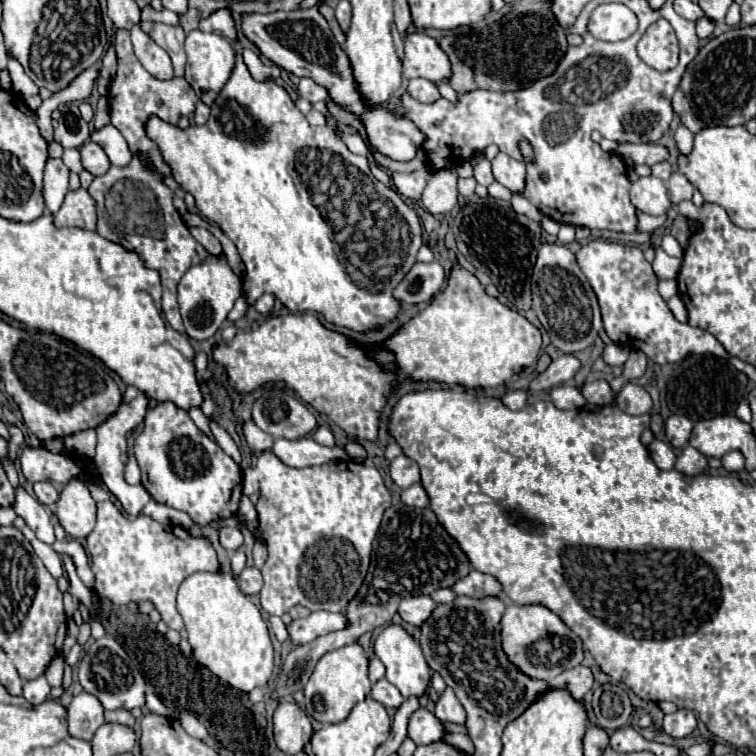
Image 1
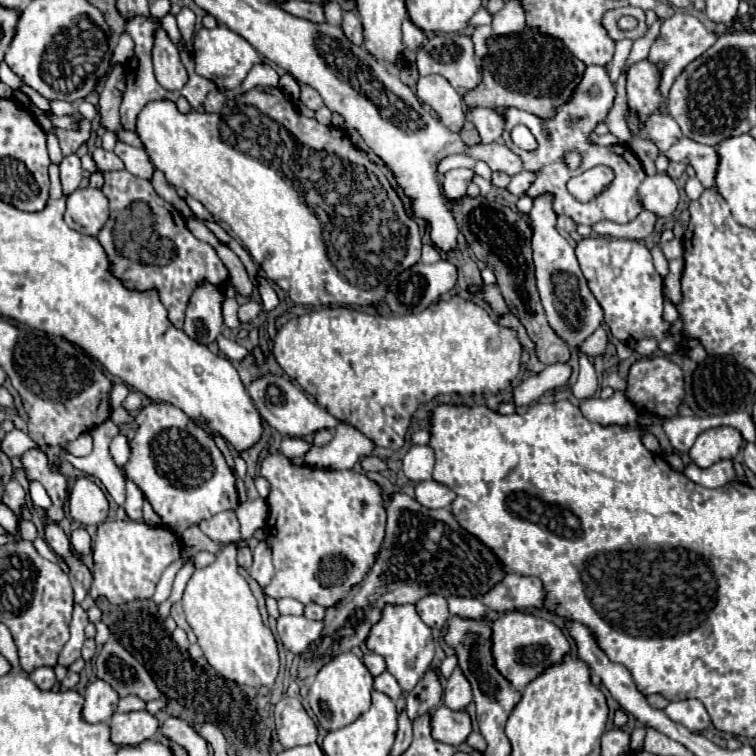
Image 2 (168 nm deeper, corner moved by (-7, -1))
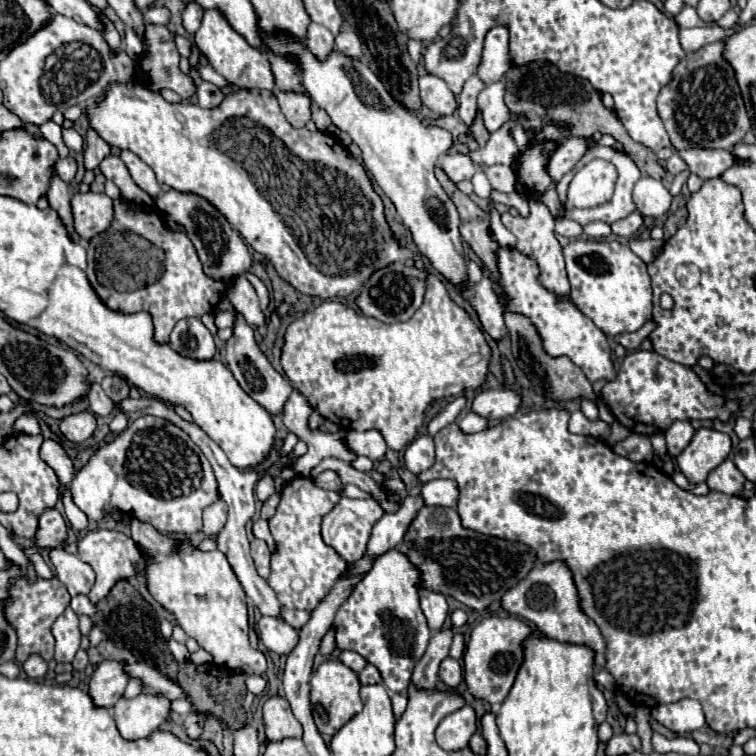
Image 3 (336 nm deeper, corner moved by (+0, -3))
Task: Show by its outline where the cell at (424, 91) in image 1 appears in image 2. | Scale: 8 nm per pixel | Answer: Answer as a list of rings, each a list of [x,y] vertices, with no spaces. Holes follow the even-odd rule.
[[[424,76],[416,84],[416,96],[428,104],[448,126],[448,130],[460,132],[464,126],[464,102],[460,94],[442,76]]]

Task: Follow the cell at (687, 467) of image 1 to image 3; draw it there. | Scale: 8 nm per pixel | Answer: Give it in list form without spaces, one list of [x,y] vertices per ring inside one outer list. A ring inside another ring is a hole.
[[[727,458],[721,466],[717,466],[709,474],[707,484],[715,492],[723,492],[723,494],[729,494],[729,496],[737,496],[737,494],[741,494],[741,490],[745,486],[745,476],[737,470],[737,466],[733,464],[733,460]]]

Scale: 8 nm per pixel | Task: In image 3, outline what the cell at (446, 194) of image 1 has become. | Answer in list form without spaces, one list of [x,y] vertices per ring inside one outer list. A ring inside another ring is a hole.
[[[445,154],[439,160],[439,166],[447,172],[447,176],[453,182],[461,182],[461,180],[471,180],[471,176],[475,174],[475,164],[471,162],[469,154]]]

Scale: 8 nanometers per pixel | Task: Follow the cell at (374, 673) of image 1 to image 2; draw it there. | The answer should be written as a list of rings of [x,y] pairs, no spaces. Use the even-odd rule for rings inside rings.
[[[364,654],[362,660],[364,660],[364,664],[366,664],[366,668],[370,670],[372,676],[380,676],[382,672],[386,672],[386,662],[384,662],[382,656],[378,656],[378,654]]]

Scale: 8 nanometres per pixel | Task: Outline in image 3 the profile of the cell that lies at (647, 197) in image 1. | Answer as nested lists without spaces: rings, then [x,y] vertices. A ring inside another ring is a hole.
[[[643,176],[633,188],[633,202],[643,216],[659,218],[671,206],[671,194],[661,180]]]

